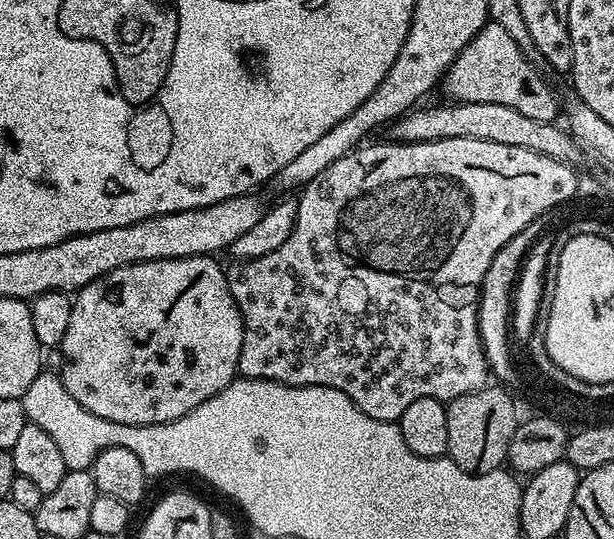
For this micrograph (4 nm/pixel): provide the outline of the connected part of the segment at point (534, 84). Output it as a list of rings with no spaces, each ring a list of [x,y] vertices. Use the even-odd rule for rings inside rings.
[[[489,20],[481,32],[465,44],[457,60],[453,60],[443,75],[441,90],[448,94],[448,99],[456,102],[506,104],[533,120],[555,122],[561,114],[561,98],[559,102],[554,88],[543,79],[542,72],[535,65],[532,59],[524,56],[517,40],[513,40],[501,24]]]

